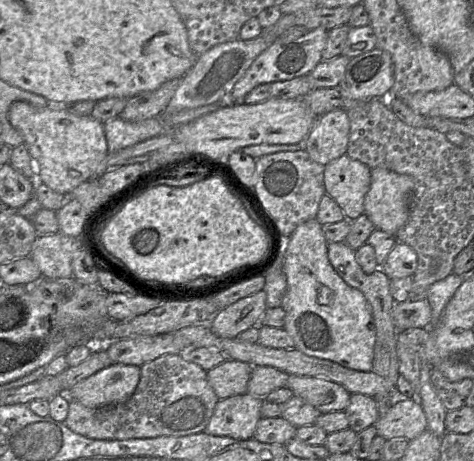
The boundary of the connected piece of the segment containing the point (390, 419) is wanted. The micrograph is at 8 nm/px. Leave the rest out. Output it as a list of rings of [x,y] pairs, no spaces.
[[[397,397],[385,416],[374,424],[377,435],[386,440],[405,438],[410,441],[427,430],[427,420],[417,398]]]

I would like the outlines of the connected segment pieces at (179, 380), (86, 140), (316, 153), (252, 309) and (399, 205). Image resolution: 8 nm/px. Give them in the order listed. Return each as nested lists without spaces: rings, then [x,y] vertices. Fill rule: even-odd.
[[[166,354],[140,367],[140,379],[130,399],[124,403],[89,408],[70,399],[64,424],[73,432],[96,440],[126,440],[156,438],[160,436],[188,436],[204,432],[219,398],[208,383],[207,371],[188,362],[179,354]]]
[[[15,101],[8,109],[8,120],[23,137],[35,165],[37,181],[53,191],[70,196],[81,183],[108,171],[103,123],[91,116],[76,116],[66,106],[37,108],[28,102]]]
[[[334,109],[316,118],[306,137],[305,151],[324,166],[346,154],[350,123],[347,111]]]
[[[261,290],[220,310],[209,322],[209,327],[221,338],[238,338],[240,333],[258,326],[266,309],[266,292]]]
[[[385,168],[371,169],[371,184],[364,199],[364,214],[380,229],[396,237],[396,233],[409,217],[409,198],[414,187],[411,176],[398,174]]]

